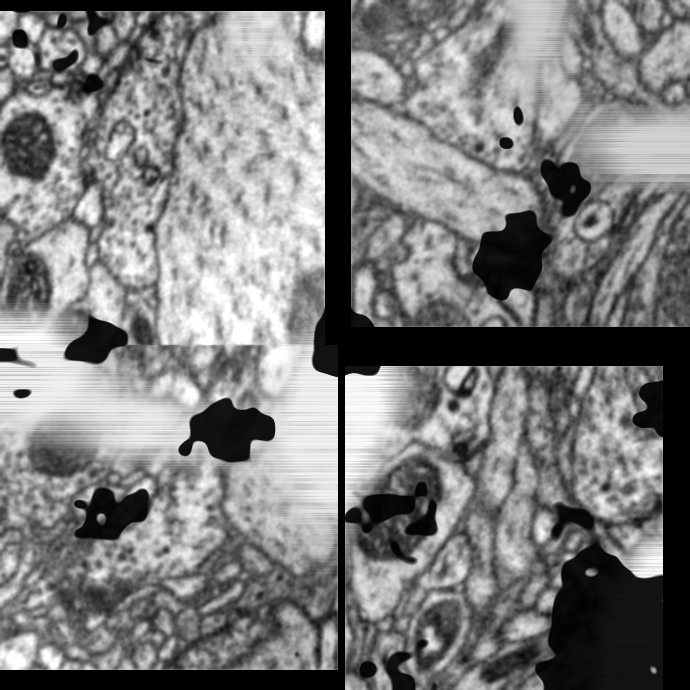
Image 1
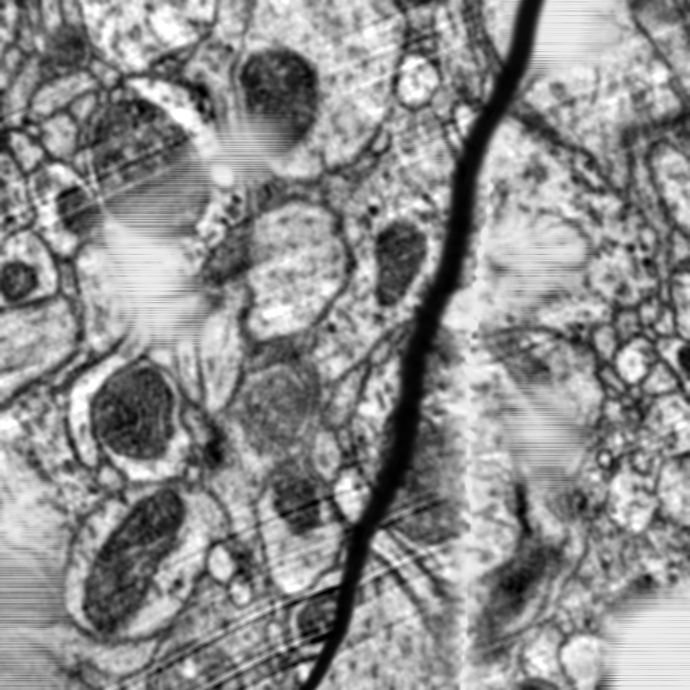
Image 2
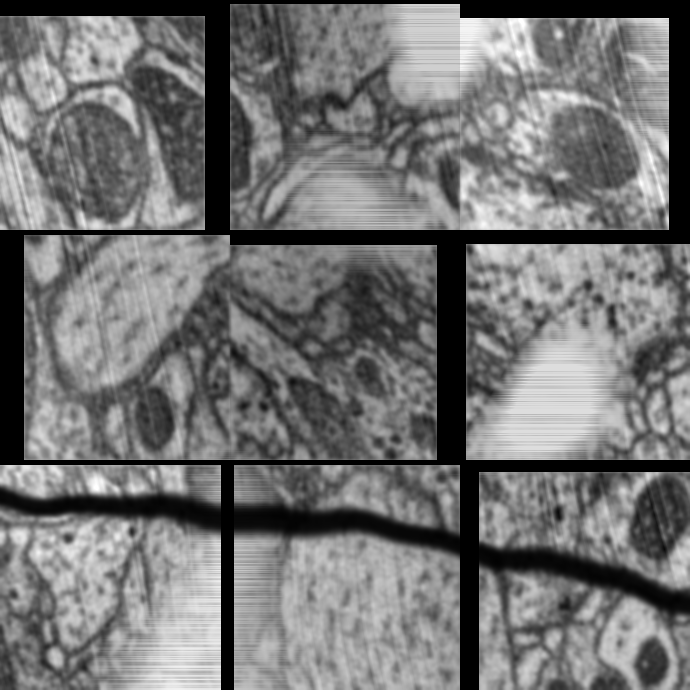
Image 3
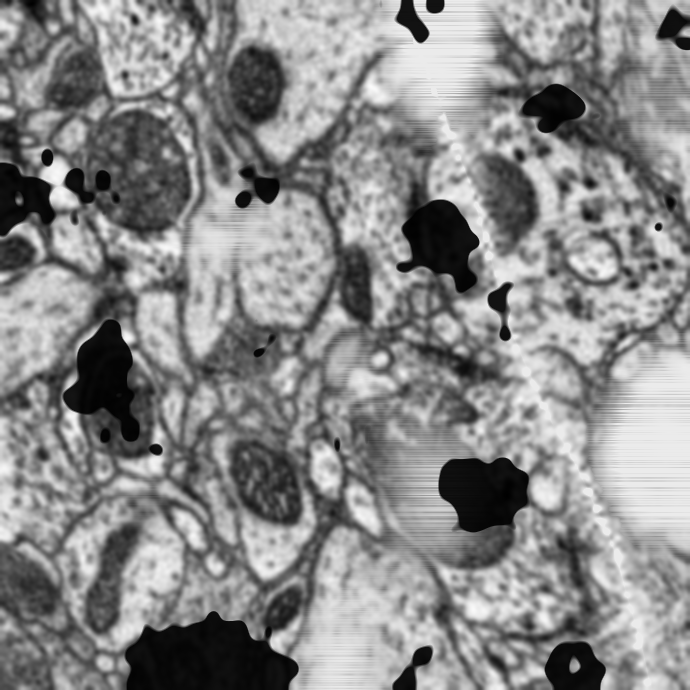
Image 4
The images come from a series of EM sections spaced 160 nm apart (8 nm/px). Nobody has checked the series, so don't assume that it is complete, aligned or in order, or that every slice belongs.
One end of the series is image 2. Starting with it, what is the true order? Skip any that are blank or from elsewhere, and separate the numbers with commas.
2, 4, 3, 1

